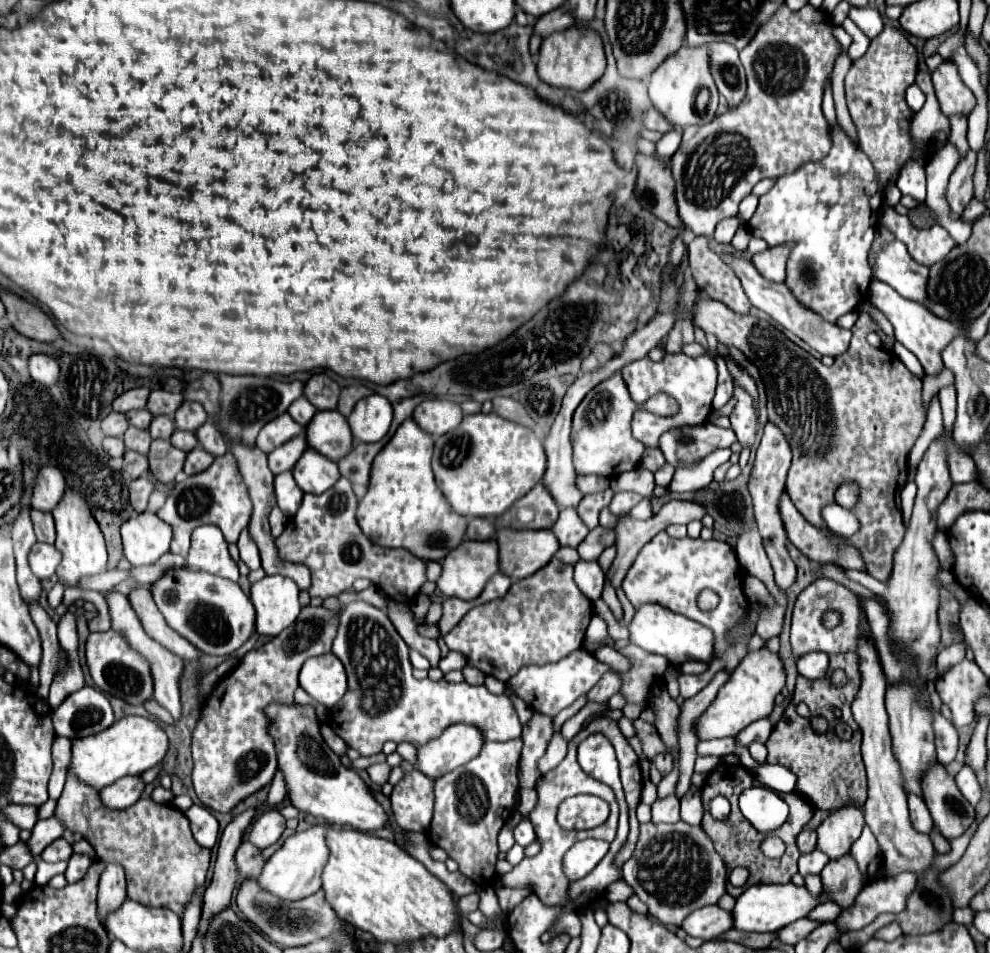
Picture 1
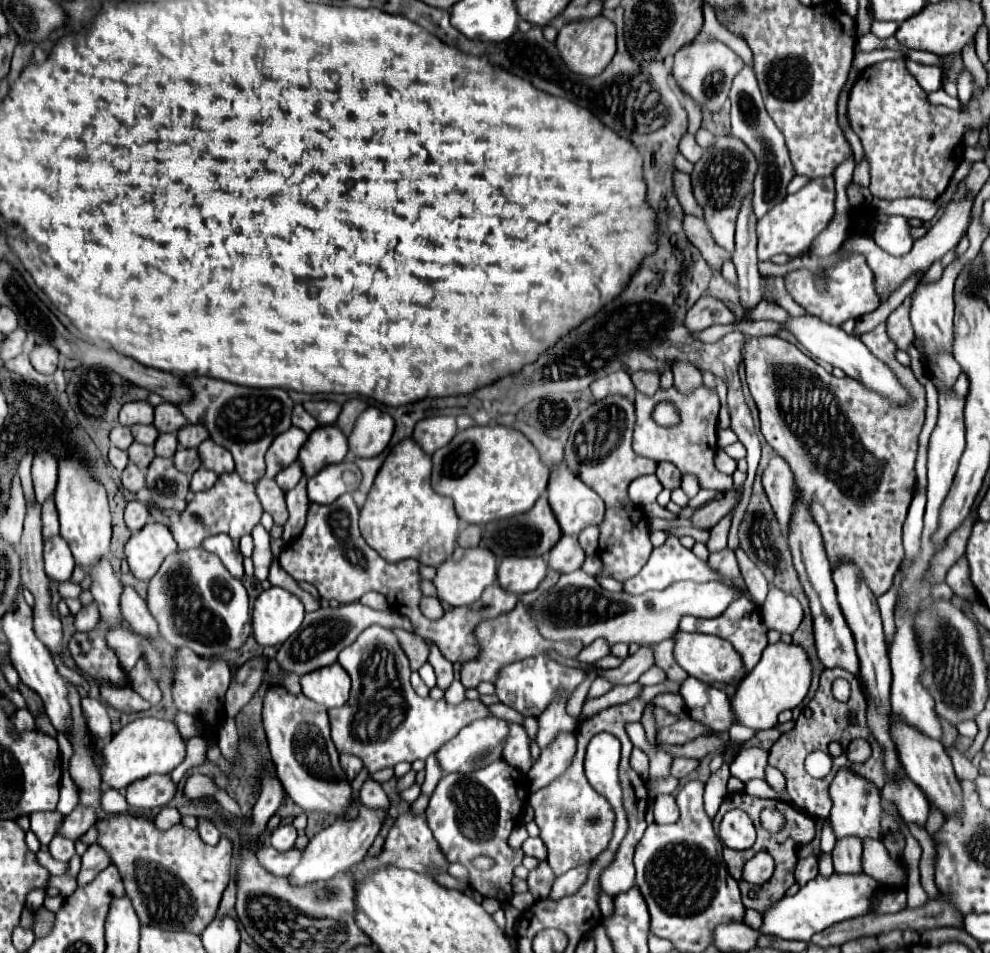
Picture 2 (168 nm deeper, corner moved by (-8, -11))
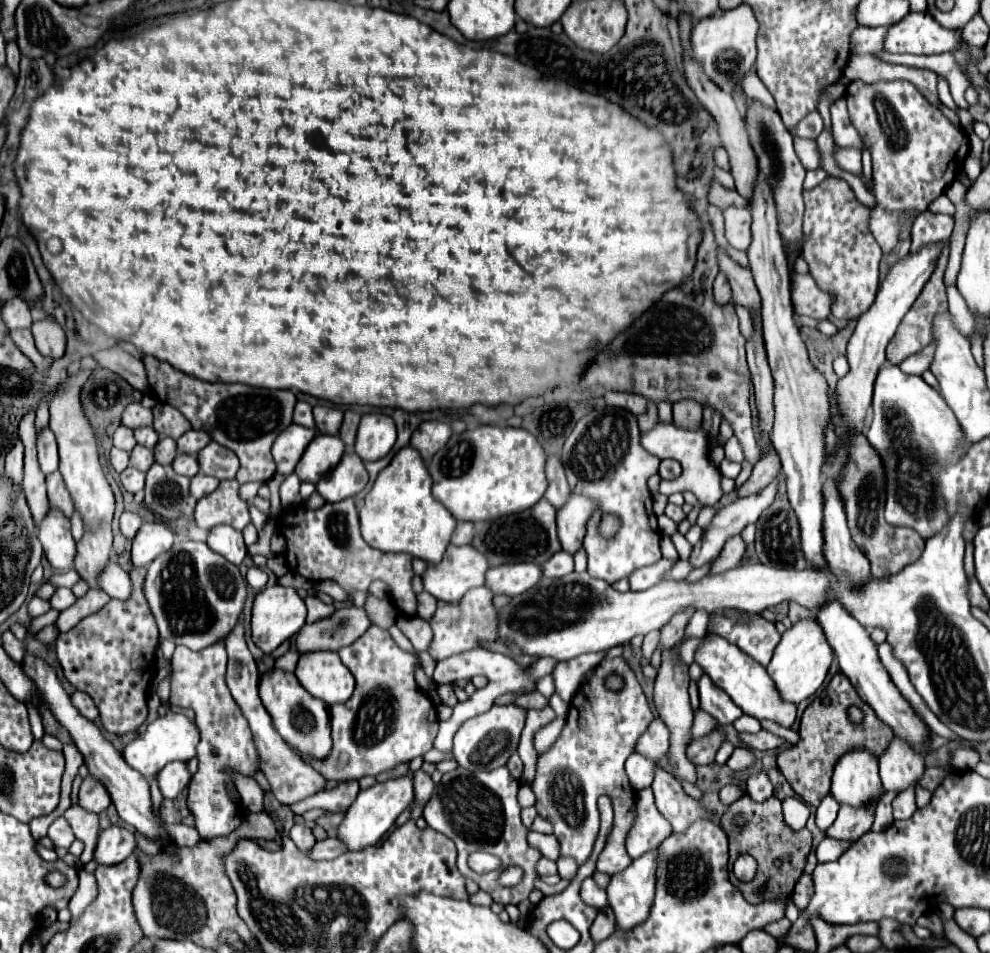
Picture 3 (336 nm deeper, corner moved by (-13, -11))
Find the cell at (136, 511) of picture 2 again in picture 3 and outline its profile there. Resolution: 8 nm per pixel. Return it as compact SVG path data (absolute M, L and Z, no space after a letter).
M130 511L122 513L122 517L120 517L120 531L122 531L122 535L126 539L134 539L134 535L140 529L140 525L142 525L142 519L136 513L130 513Z

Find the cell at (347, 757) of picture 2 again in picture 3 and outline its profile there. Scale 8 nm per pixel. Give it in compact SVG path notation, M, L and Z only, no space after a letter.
M344 781L344 783L338 783L334 789L328 789L328 791L322 791L318 795L312 795L296 805L292 805L292 811L302 815L304 811L308 809L314 809L314 807L322 807L330 813L336 813L336 811L346 811L354 801L360 791L358 781Z

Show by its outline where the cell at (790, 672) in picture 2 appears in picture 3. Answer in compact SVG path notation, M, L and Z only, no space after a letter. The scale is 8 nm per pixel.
M808 617L808 619L800 619L798 623L794 623L782 635L782 641L774 649L774 657L768 663L766 671L774 679L782 699L792 701L792 703L800 703L802 699L814 695L816 689L824 683L826 673L832 665L832 659L834 659L834 651L828 645L826 635L824 635L818 619Z

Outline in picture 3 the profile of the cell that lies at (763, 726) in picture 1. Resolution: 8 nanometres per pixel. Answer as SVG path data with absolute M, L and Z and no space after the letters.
M758 773L748 779L748 795L752 801L758 803L764 803L766 799L772 797L772 783L766 773Z

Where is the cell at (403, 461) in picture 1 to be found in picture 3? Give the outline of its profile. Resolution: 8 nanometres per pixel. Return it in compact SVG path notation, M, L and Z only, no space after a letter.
M412 447L400 449L390 465L378 473L360 509L360 531L364 541L386 553L408 553L430 563L440 563L456 529L456 519L432 497L430 487L432 479L418 451Z

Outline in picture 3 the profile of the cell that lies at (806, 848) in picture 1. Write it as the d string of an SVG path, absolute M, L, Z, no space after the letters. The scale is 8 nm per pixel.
M802 875L792 891L792 901L794 905L798 907L798 911L804 911L804 907L808 907L808 899L812 897L812 891L814 891L814 883L812 883L812 877L810 875Z

